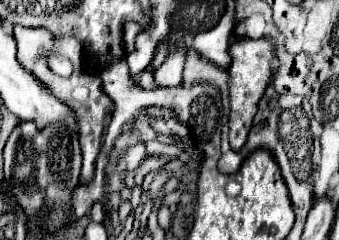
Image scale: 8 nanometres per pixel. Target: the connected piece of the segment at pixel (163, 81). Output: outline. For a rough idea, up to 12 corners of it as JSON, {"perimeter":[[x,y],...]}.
{"perimeter":[[175,48],[155,70],[159,88],[181,84],[183,48]]}

